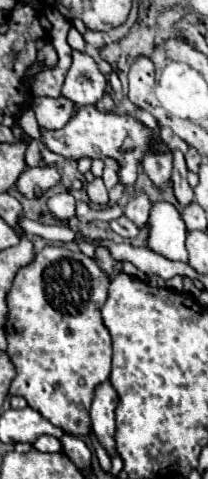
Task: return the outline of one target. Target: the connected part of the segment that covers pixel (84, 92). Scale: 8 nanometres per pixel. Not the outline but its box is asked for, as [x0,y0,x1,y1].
[62,52,106,106]

